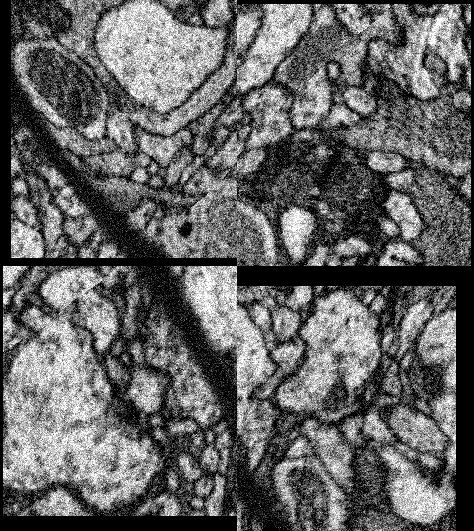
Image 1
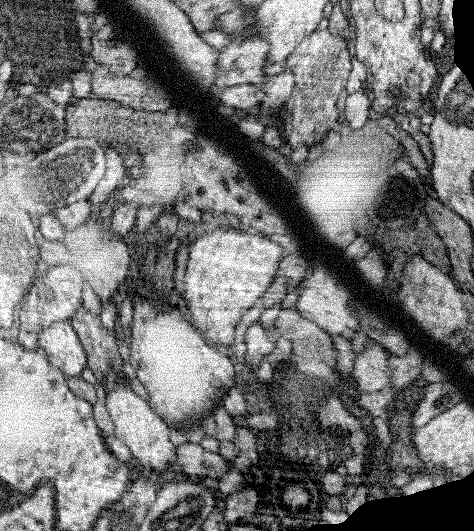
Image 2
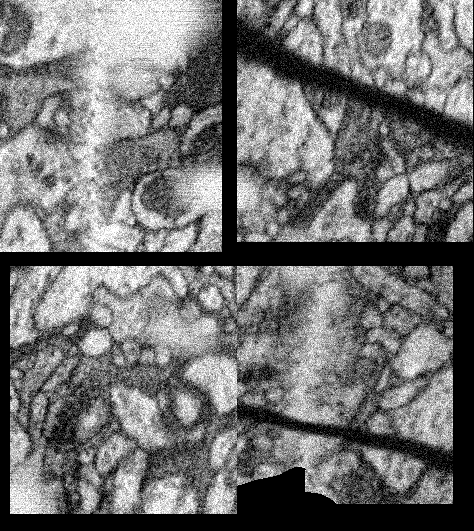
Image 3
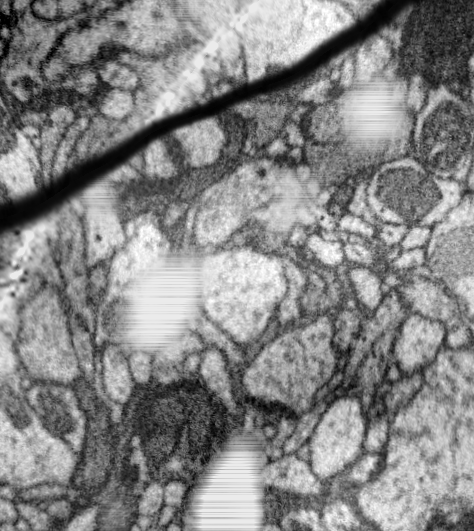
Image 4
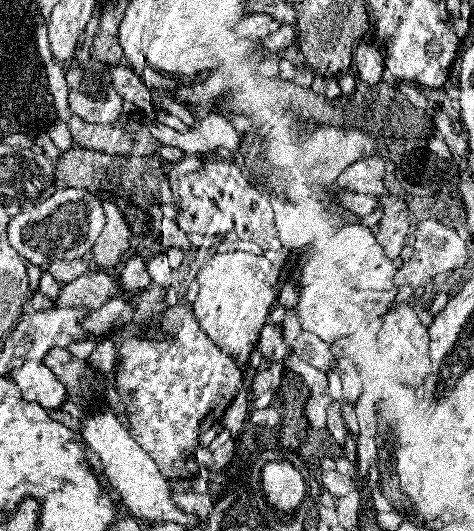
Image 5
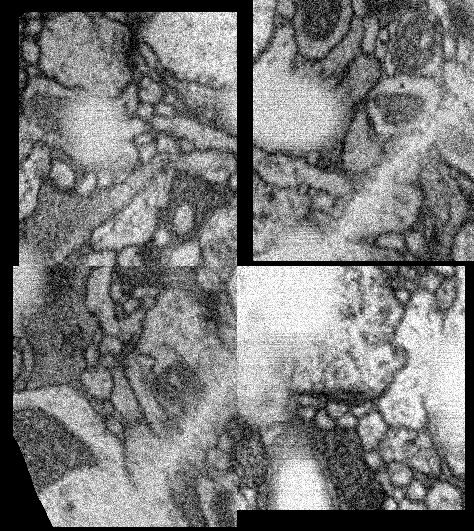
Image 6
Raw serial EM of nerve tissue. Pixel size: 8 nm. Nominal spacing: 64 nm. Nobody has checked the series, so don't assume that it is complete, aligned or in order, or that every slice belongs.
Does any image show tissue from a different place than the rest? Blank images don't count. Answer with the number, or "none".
none

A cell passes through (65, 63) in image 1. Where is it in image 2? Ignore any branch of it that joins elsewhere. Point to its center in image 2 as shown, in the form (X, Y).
(118, 50)

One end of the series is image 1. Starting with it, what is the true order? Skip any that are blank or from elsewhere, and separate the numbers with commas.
1, 6, 5, 2, 4, 3

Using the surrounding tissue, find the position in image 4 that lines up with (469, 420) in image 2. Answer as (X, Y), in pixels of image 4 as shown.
(26, 440)

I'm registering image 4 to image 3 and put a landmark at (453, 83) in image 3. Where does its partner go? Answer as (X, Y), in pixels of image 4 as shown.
(209, 353)

